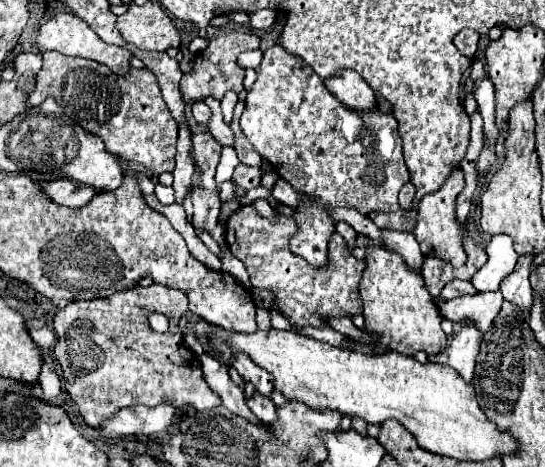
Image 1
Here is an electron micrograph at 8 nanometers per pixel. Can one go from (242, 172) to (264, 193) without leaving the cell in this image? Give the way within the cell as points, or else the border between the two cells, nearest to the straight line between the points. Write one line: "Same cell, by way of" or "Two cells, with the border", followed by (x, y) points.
Two cells, with the border (245, 191), (251, 190), (260, 185)

